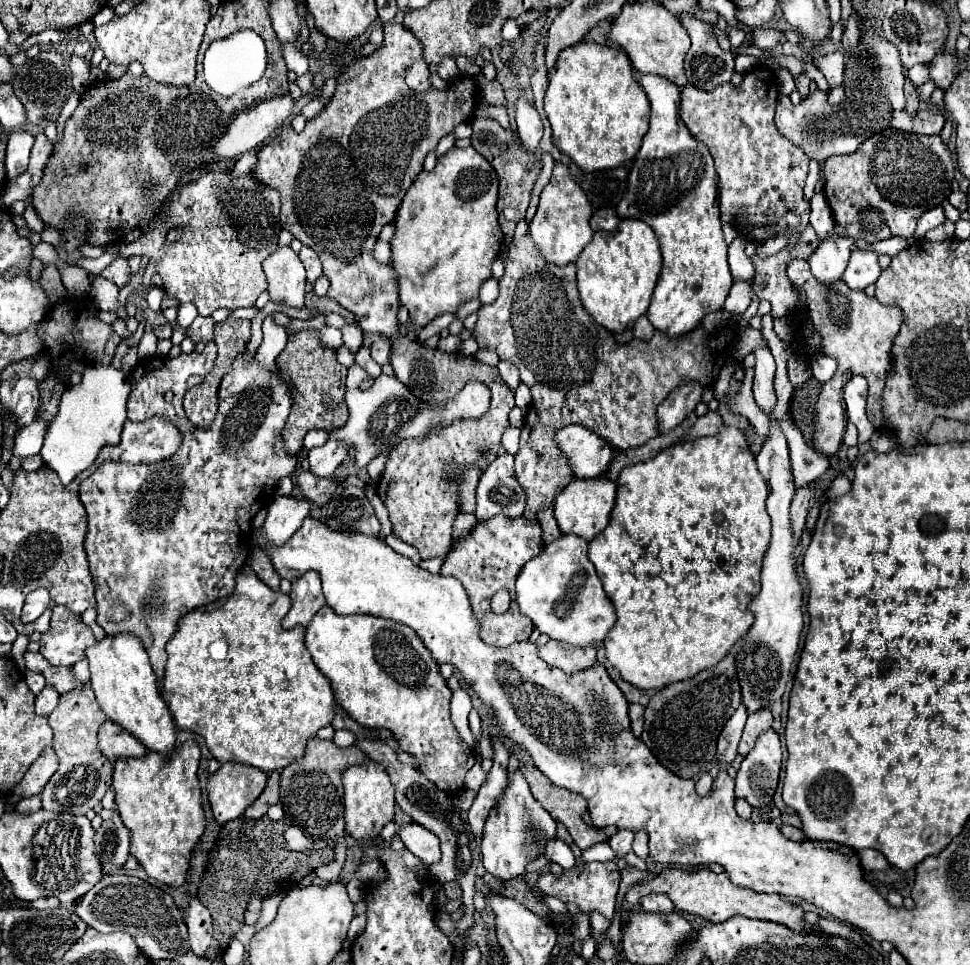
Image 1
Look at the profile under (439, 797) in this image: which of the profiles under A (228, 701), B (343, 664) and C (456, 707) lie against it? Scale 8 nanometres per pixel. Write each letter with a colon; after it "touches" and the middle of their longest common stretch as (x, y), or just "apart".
A: touches (333, 714)
B: touches (433, 782)
C: apart

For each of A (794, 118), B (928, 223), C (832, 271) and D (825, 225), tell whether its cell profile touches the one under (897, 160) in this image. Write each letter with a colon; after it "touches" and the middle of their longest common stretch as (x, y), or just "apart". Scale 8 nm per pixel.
A: touches (858, 146)
B: touches (921, 215)
C: touches (847, 237)
D: touches (830, 208)

